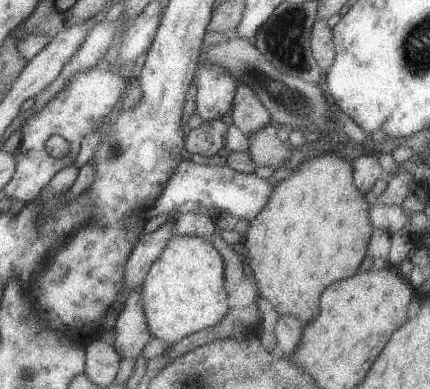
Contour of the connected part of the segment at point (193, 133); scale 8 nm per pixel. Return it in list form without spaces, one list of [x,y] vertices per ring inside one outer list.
[[[221,120],[187,129],[185,152],[187,154],[196,153],[202,156],[214,156],[225,146],[226,129],[227,125]]]

